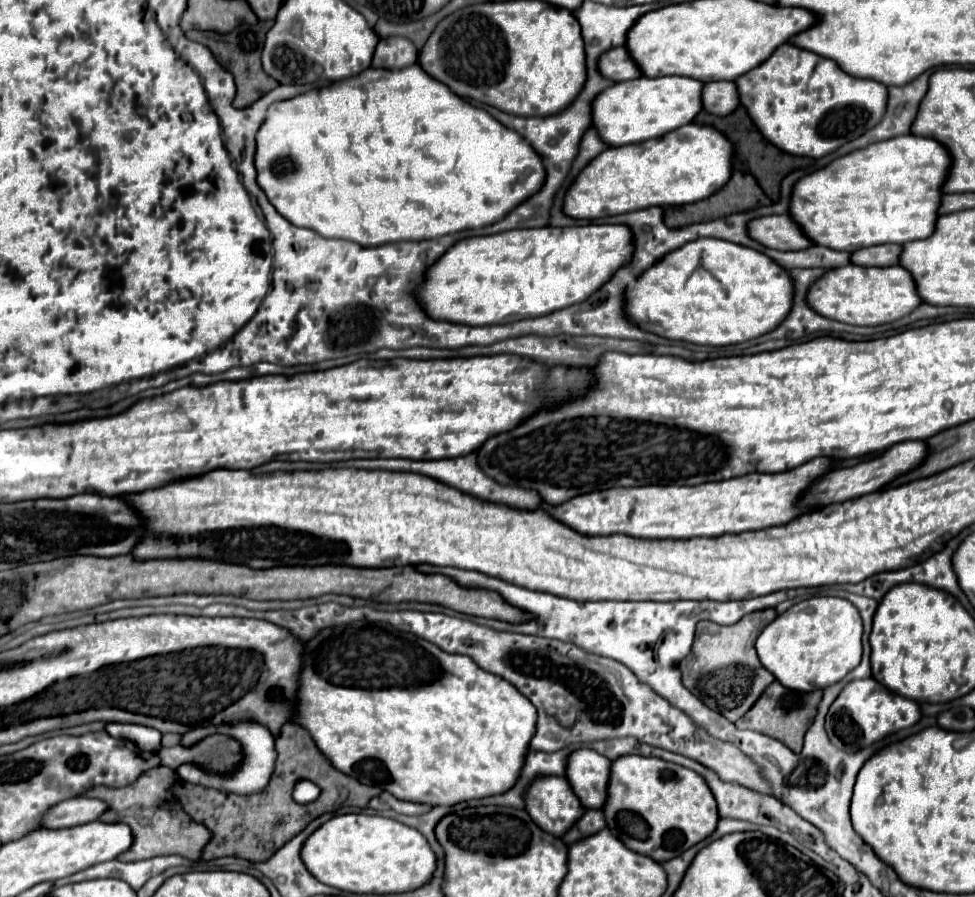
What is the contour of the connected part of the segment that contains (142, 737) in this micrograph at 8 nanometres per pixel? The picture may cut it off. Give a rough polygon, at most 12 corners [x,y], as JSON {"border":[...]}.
{"border":[[106,724],[114,738],[140,750],[158,750],[162,734],[134,724]]}

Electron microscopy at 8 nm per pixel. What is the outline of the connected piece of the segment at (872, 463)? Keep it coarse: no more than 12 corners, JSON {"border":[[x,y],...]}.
{"border":[[900,442],[812,484],[802,504],[878,492],[918,468],[926,442]]}

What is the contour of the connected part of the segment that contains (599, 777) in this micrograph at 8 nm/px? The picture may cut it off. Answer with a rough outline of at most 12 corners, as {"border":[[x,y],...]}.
{"border":[[570,754],[566,778],[584,808],[608,798],[612,760]]}

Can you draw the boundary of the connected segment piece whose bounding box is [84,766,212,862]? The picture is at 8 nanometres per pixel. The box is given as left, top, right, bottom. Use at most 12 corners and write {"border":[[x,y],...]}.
{"border":[[166,766],[126,788],[90,788],[102,822],[132,828],[122,862],[178,854],[198,860],[212,832],[170,792]]}

